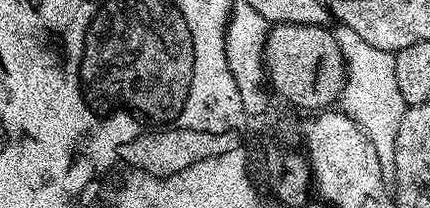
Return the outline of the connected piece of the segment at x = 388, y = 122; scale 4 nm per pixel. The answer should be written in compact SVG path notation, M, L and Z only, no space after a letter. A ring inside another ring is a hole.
M339 26L334 29L334 33L337 46L341 46L341 54L347 59L341 111L358 124L369 142L373 142L373 150L377 150L377 158L381 162L381 178L387 185L394 185L397 130L401 130L401 118L405 118L409 107L401 94L394 55L377 50L377 46L369 46L369 42L365 42L357 30Z

